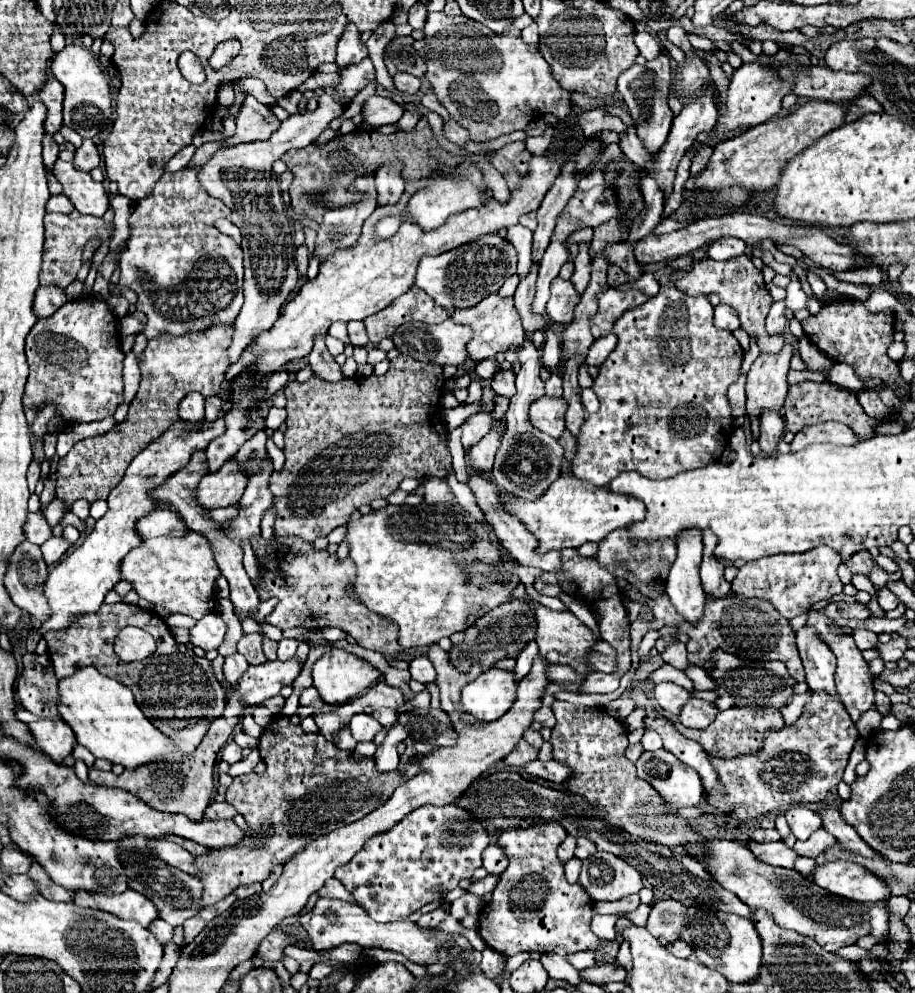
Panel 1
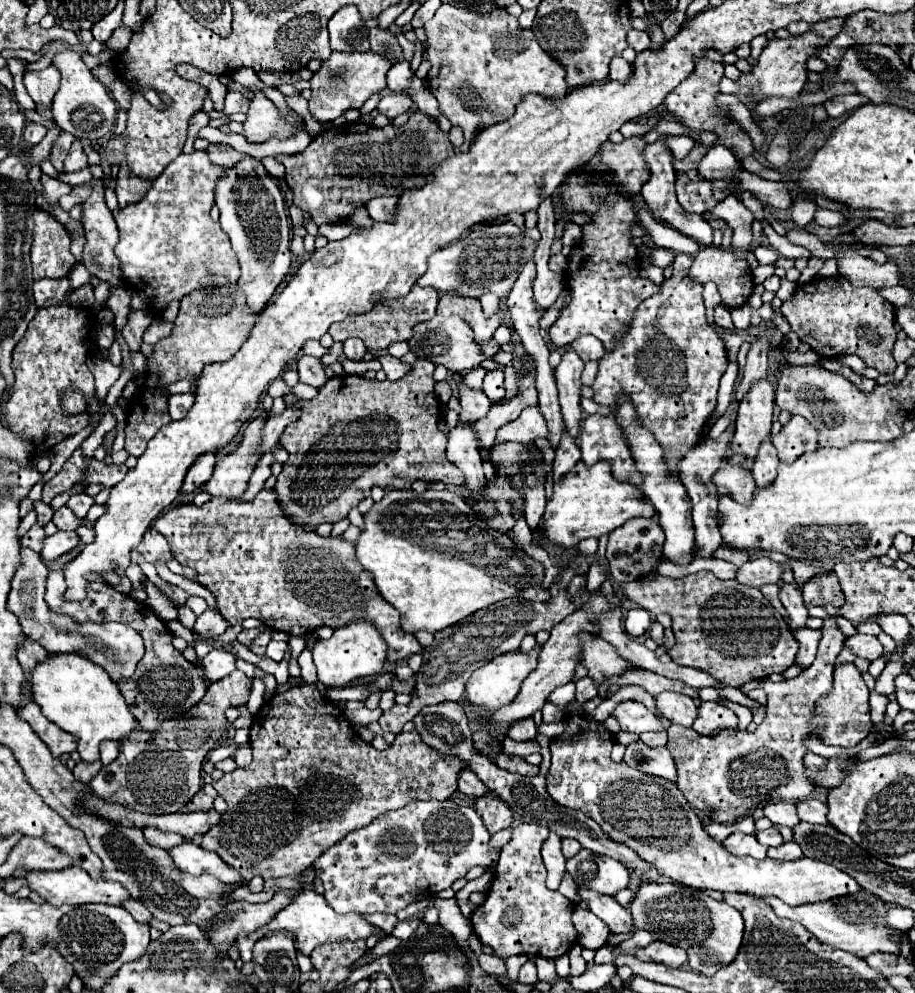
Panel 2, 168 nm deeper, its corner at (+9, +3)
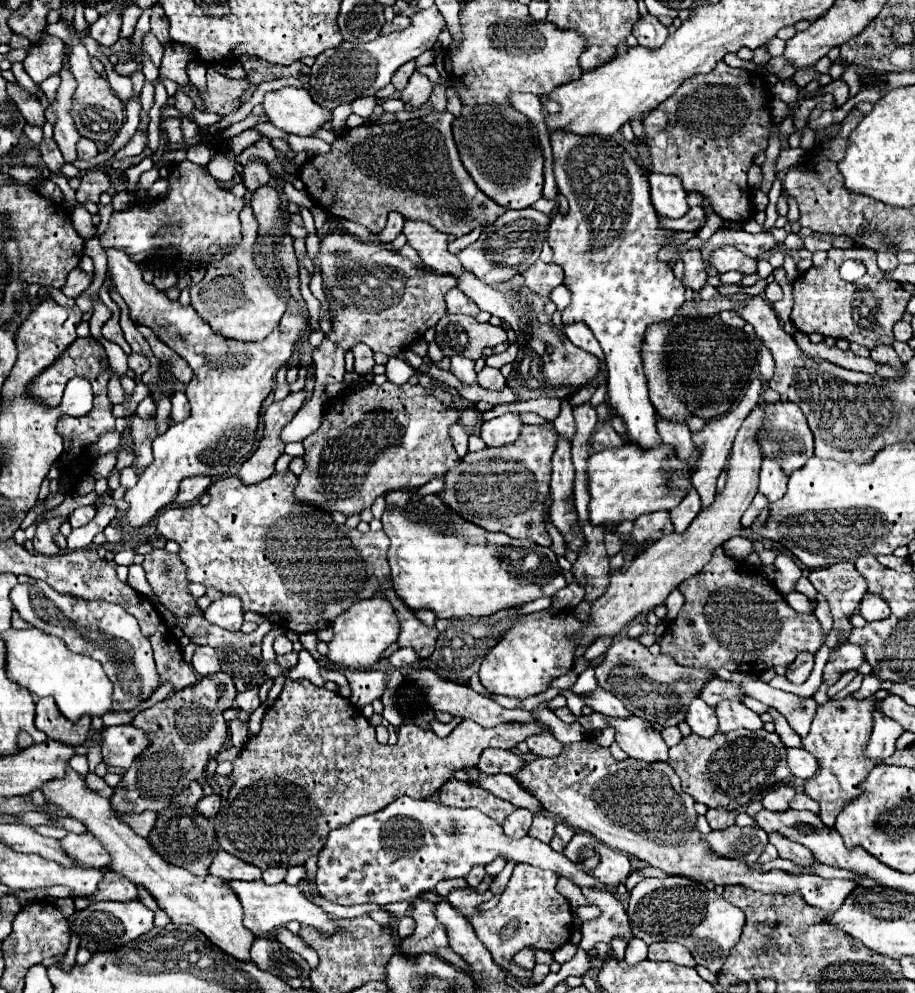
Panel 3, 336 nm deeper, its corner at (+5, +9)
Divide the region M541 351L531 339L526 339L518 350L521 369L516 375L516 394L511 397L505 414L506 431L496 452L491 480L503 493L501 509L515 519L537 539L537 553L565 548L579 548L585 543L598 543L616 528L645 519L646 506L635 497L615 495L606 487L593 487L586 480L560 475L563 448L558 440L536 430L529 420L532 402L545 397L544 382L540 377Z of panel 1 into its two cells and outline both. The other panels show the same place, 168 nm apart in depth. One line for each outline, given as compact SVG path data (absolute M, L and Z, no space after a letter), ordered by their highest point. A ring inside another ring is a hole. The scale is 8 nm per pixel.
M526 339L518 350L521 369L516 375L516 394L511 397L509 409L505 414L506 431L496 452L493 469L490 472L491 480L496 483L499 492L513 494L525 499L534 499L541 495L550 484L560 476L560 458L563 448L558 440L540 430L536 430L529 420L529 409L532 402L545 397L544 382L540 377L542 368L541 351L536 349L531 339Z
M558 476L541 495L525 499L503 494L501 509L515 519L537 539L537 553L565 548L579 548L585 543L598 543L616 528L645 519L646 506L635 497L615 495L606 487L593 487L586 480L573 476Z

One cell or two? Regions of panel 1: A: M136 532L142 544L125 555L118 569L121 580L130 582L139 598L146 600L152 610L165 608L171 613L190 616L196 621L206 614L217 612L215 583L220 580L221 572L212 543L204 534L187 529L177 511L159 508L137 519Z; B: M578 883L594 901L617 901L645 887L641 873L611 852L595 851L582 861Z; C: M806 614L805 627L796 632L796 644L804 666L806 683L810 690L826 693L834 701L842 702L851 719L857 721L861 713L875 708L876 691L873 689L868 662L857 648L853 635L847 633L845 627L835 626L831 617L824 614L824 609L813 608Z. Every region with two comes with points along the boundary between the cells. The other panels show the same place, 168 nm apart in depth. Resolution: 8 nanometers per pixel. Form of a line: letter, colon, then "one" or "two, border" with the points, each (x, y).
A: two, border (186, 528), (180, 535), (167, 534), (148, 537), (142, 540)
B: one
C: two, border (805, 627), (811, 628), (814, 631), (835, 658), (833, 681), (840, 700)

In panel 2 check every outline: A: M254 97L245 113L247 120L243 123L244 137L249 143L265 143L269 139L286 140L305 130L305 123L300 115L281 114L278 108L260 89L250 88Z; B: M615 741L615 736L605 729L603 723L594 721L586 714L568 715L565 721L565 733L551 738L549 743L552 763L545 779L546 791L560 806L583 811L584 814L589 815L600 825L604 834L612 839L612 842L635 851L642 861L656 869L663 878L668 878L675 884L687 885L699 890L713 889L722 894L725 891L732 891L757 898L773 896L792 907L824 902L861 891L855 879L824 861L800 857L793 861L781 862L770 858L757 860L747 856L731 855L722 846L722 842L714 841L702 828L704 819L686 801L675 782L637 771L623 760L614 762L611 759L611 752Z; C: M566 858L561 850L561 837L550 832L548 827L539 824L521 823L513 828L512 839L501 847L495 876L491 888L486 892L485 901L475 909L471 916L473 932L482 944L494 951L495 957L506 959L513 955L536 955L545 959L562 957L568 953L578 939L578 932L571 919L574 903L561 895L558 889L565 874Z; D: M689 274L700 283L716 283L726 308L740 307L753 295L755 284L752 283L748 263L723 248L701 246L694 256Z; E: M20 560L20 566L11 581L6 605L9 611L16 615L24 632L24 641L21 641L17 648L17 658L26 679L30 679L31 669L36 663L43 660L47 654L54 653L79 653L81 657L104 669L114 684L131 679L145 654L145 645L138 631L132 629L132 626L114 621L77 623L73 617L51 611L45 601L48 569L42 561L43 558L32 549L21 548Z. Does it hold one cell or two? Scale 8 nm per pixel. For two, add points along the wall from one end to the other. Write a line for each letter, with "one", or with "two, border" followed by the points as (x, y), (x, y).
A: one
B: one
C: two, border (550, 832), (541, 845), (540, 856), (546, 870), (546, 885), (550, 889), (557, 890)
D: one
E: two, border (25, 638), (29, 637), (35, 640), (47, 653)

